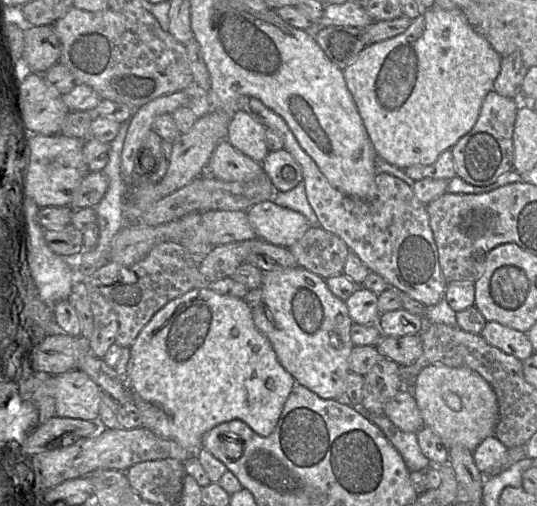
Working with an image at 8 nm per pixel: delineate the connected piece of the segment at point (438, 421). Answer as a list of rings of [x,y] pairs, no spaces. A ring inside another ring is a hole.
[[[428,365],[416,377],[412,393],[424,421],[423,427],[431,428],[447,447],[463,446],[473,452],[485,438],[494,436],[499,418],[497,396],[491,385],[476,371],[468,367]]]

